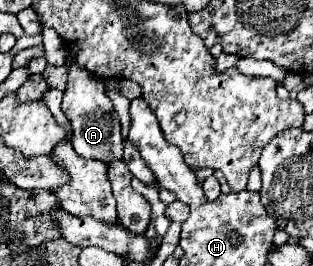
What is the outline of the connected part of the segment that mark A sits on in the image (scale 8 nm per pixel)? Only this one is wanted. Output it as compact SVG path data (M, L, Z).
M67 44L69 56L65 66L69 68L69 82L67 90L63 94L63 104L61 110L71 122L71 144L75 152L83 158L95 158L101 162L111 162L115 158L123 158L123 136L121 136L121 124L115 112L113 102L105 94L105 84L103 80L91 80L91 74L87 70L81 70L75 62L75 46Z

